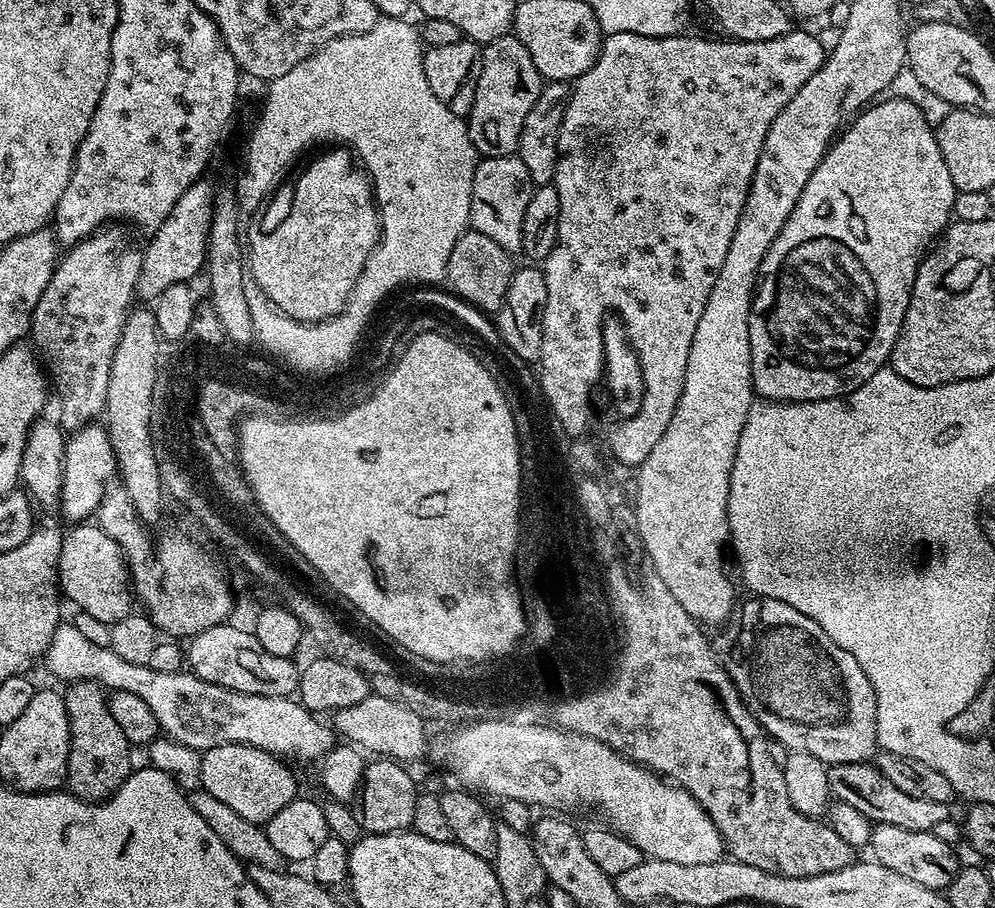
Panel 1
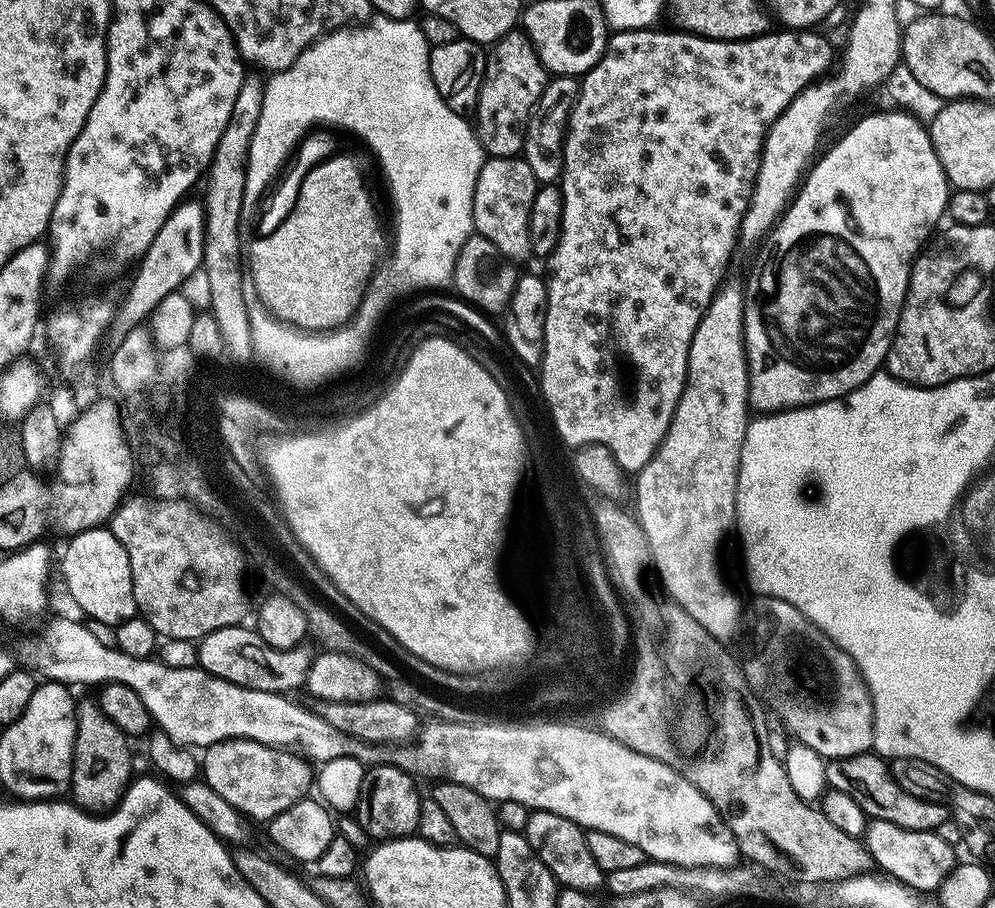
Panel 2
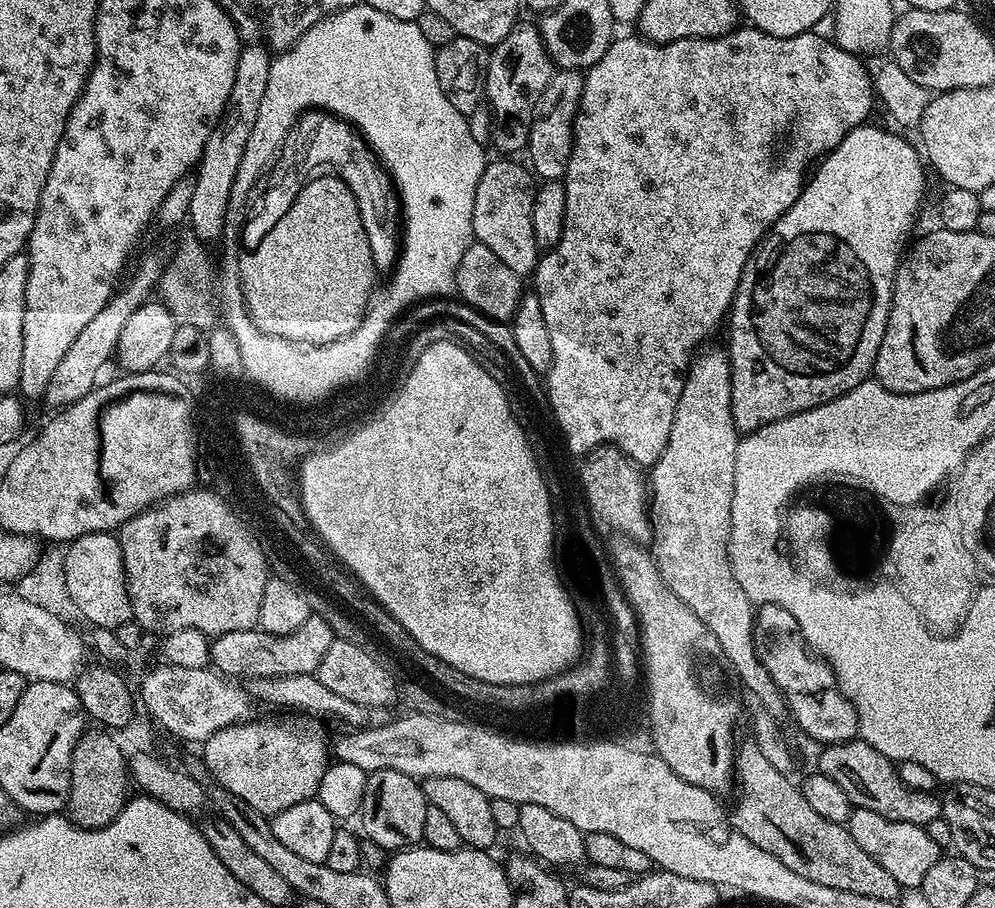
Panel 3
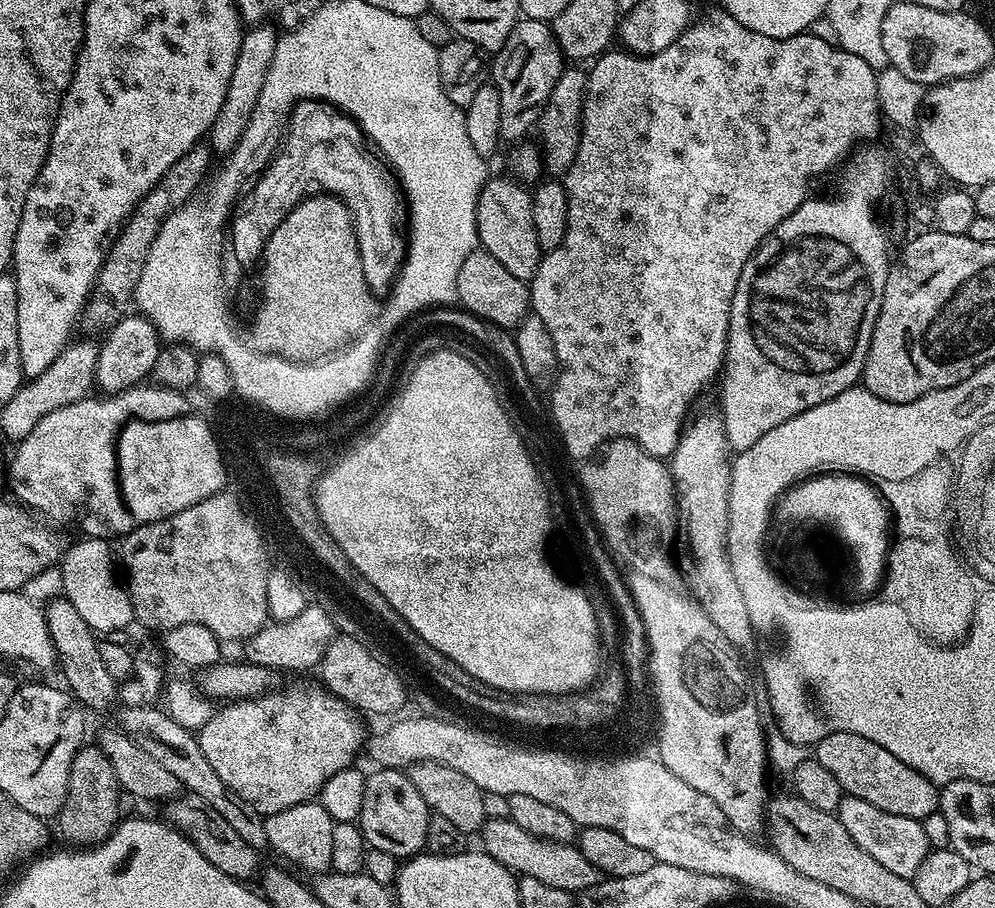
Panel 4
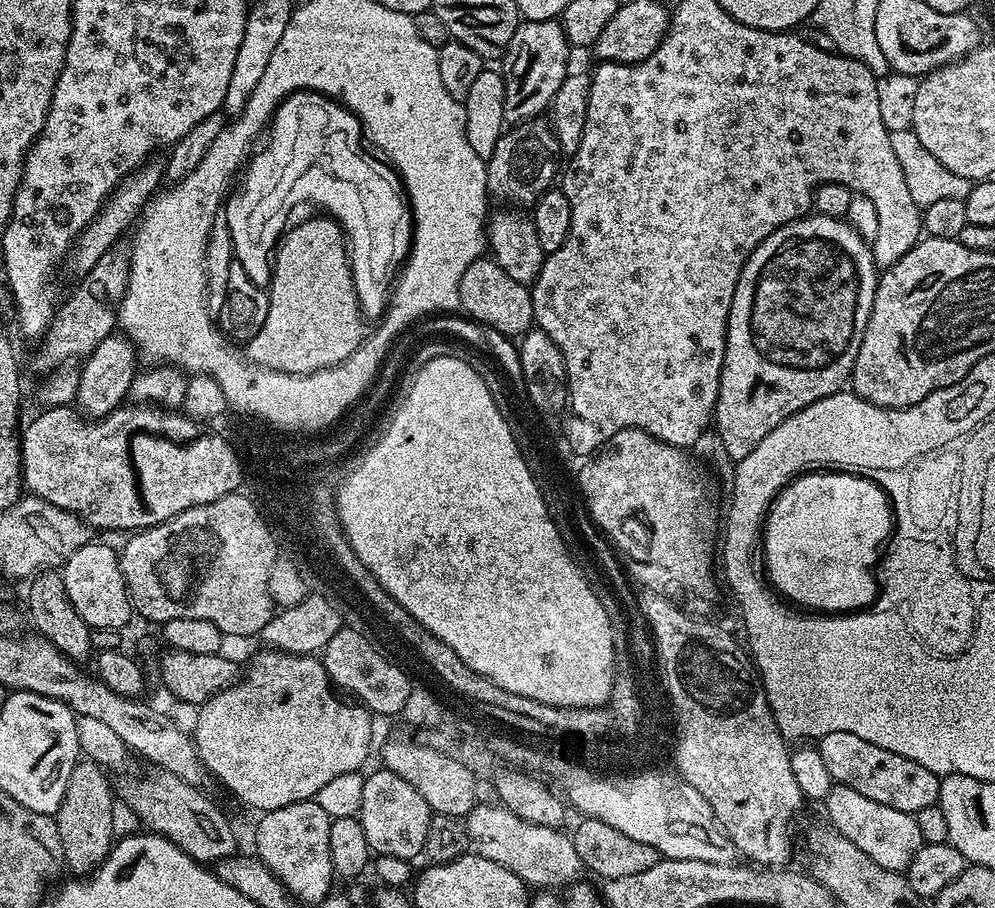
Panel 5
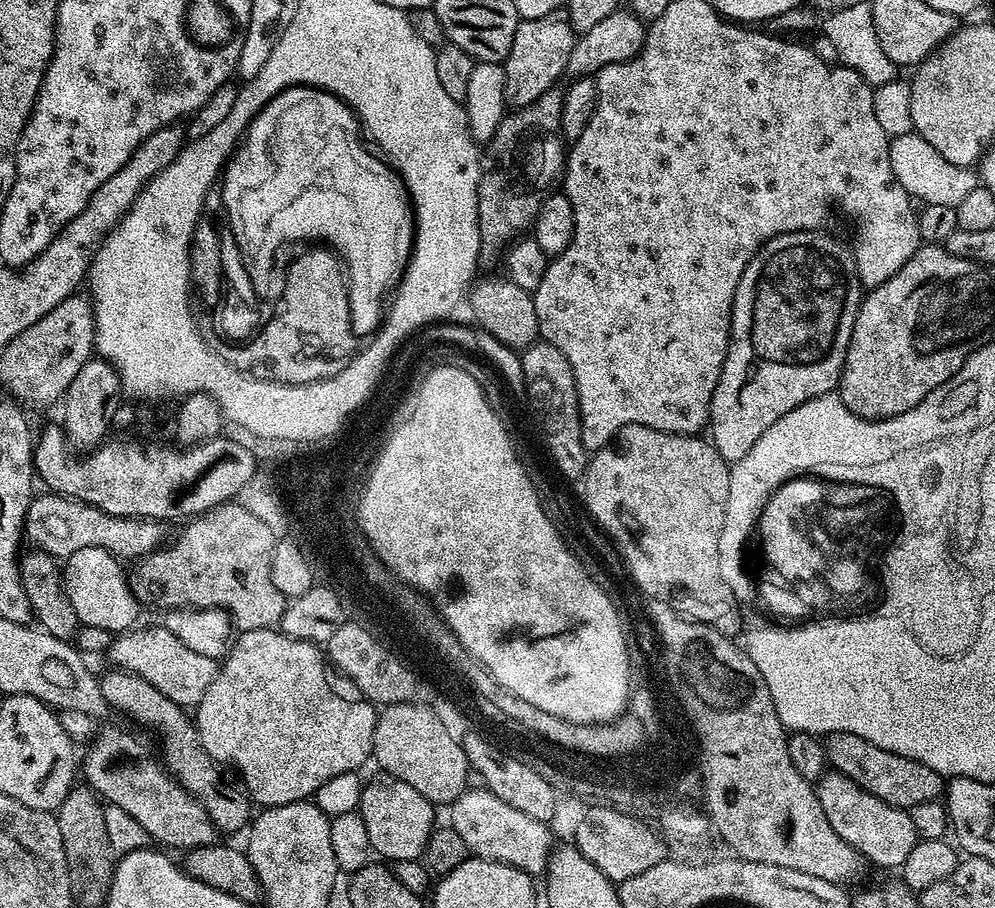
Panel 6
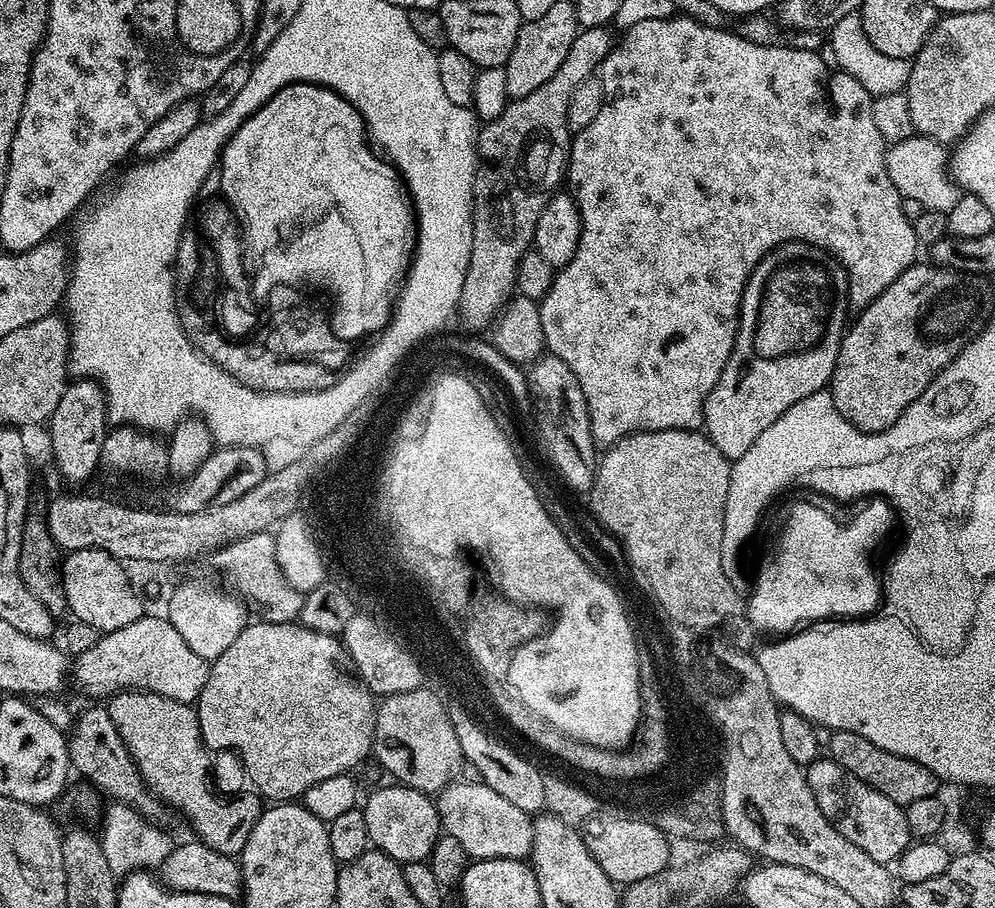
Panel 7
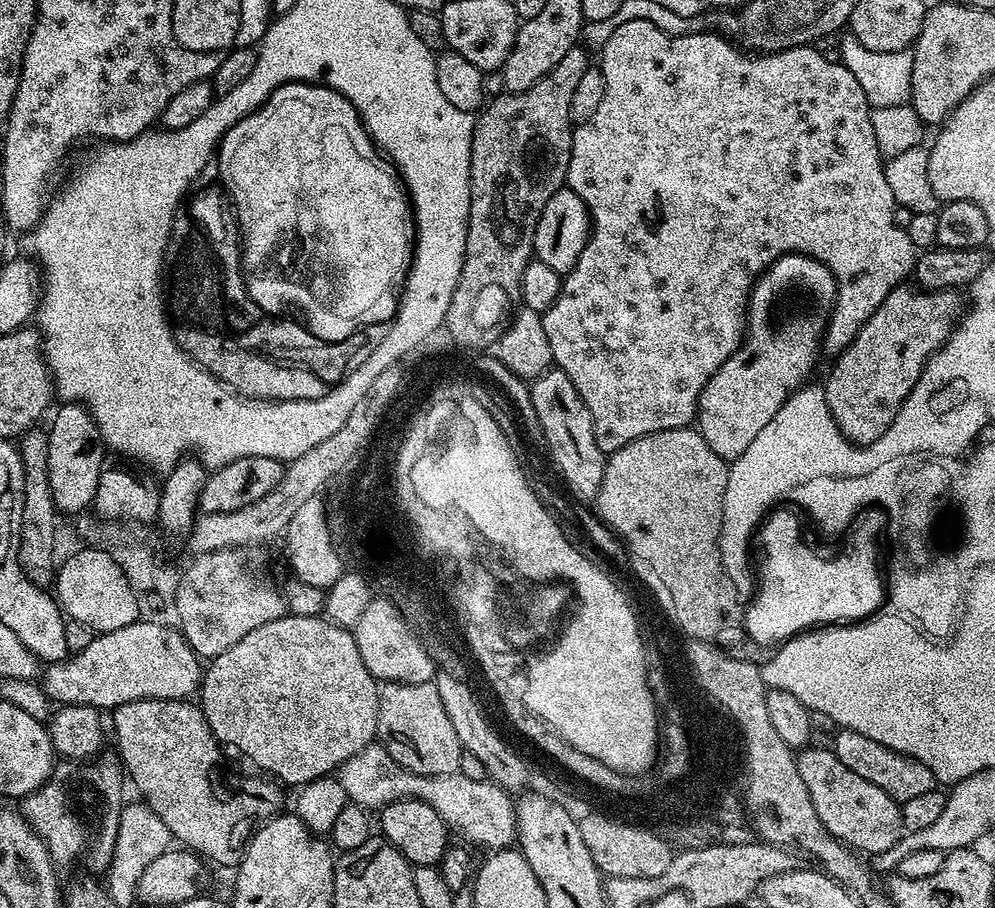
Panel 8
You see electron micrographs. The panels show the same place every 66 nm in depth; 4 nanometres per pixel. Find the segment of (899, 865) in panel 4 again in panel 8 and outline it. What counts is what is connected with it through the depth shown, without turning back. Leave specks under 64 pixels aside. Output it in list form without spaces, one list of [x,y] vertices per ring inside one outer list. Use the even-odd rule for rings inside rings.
[[[828,746],[803,749],[796,756],[796,765],[802,782],[806,782],[806,790],[810,790],[810,802],[814,802],[814,810],[818,810],[824,831],[860,854],[881,852],[894,846],[902,834],[900,805],[886,794],[886,790],[878,790],[874,782],[866,782],[866,778],[858,778],[854,770],[842,766]]]

